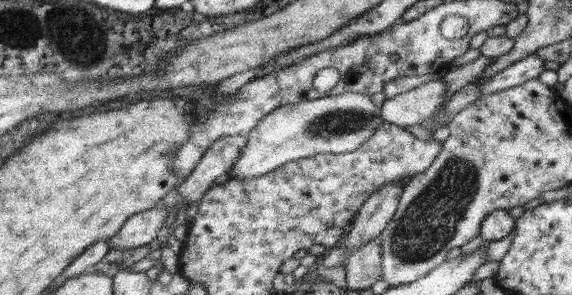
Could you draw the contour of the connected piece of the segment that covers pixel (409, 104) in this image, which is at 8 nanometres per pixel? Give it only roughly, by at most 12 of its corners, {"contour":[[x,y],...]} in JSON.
{"contour":[[439,78],[388,98],[385,121],[415,126],[433,118],[449,94]]}

